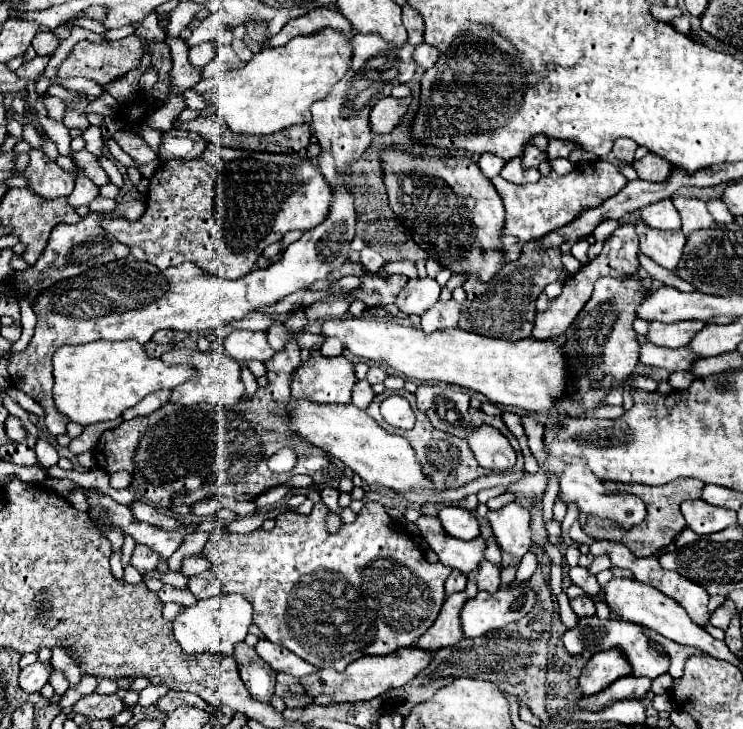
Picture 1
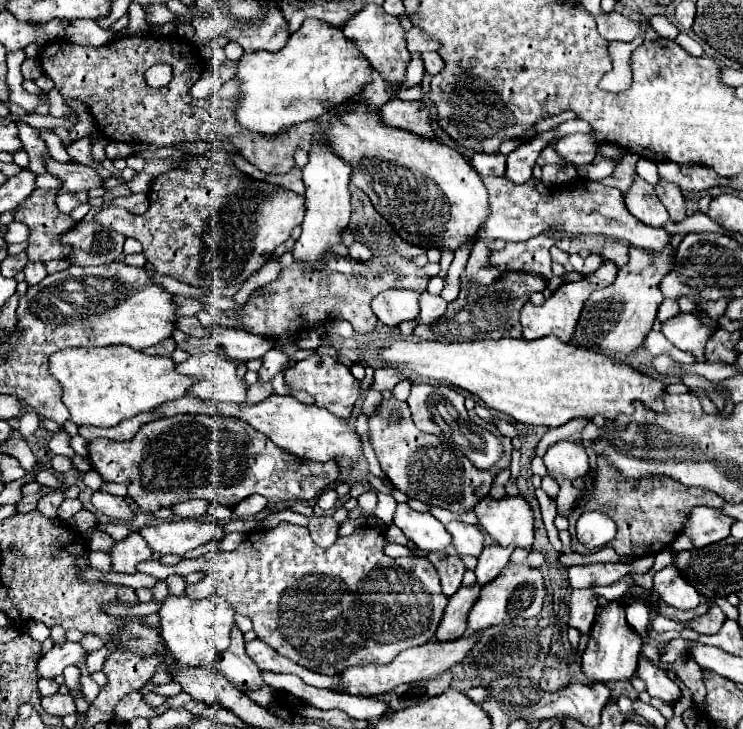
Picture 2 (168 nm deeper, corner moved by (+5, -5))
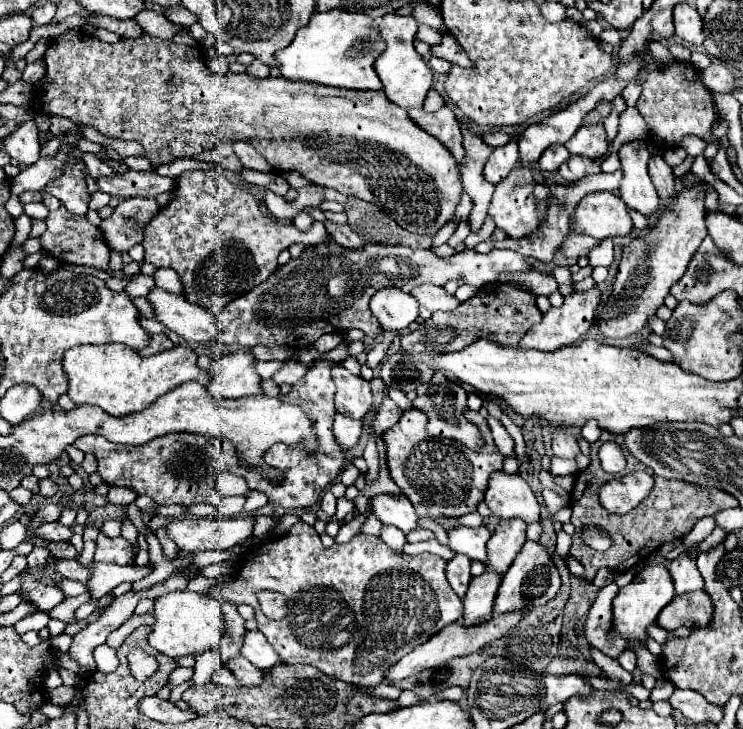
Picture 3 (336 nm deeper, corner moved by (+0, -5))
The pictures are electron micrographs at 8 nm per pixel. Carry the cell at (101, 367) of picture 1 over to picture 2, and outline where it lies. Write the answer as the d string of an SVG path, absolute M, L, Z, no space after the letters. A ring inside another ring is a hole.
M128 346L66 348L50 356L50 372L60 382L62 402L78 426L116 426L124 418L186 396L198 380L178 374L176 364L168 356L146 356Z

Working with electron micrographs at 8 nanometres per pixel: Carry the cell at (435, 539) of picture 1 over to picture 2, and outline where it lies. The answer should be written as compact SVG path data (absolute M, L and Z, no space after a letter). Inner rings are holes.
M408 504L396 506L392 524L398 526L418 548L428 552L446 552L446 546L452 544L452 538L442 522L438 522L430 512L420 514L412 510Z

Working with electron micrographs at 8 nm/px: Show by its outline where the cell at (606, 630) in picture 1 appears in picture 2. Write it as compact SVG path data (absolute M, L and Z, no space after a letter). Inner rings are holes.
M640 658L636 676L646 682L646 690L652 698L660 698L662 702L676 702L682 696L680 688L664 674L664 670L652 666L646 658Z

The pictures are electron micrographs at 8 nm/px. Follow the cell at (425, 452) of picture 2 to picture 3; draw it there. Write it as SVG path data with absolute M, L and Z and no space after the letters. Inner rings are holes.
M407 410L399 422L383 432L387 446L387 468L393 482L405 492L411 504L417 508L417 514L423 516L463 516L477 510L477 504L483 502L483 494L489 486L491 474L503 468L503 456L497 450L487 420L473 410L467 410L465 416L481 428L485 438L485 448L473 452L457 440L433 438L425 430L425 414L421 410Z

